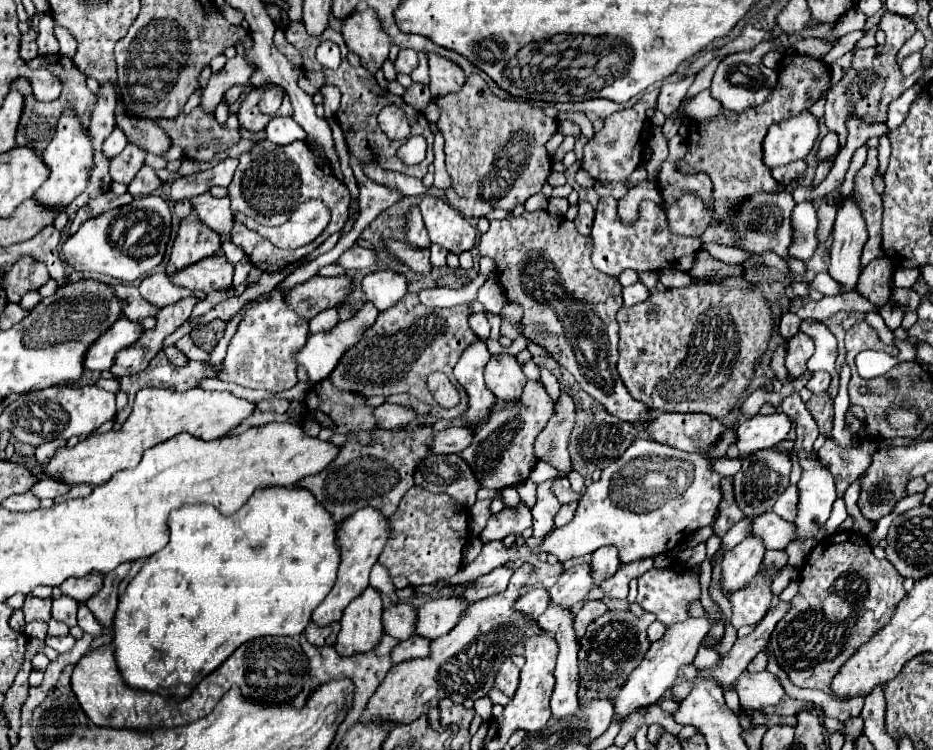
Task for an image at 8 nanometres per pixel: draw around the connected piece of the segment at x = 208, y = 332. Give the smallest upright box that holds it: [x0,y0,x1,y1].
[190,320,226,350]

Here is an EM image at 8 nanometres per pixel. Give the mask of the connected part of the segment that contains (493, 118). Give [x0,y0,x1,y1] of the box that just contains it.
[436,74,558,220]

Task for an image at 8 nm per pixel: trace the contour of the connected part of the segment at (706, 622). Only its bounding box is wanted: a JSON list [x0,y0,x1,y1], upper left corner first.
[614,612,720,722]

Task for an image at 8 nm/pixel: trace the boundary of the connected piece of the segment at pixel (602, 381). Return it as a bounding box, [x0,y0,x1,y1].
[480,212,652,424]

